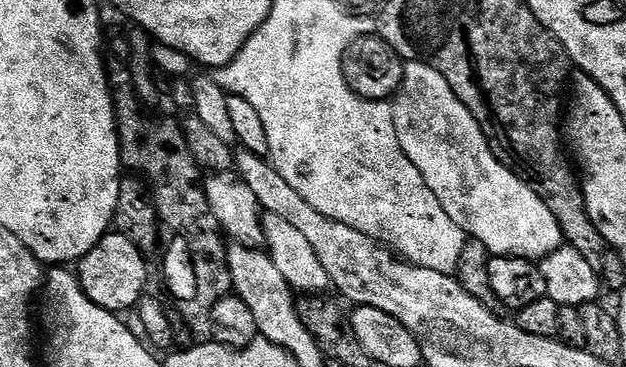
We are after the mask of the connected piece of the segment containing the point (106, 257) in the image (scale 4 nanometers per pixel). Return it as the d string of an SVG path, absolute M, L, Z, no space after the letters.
M114 230L103 236L101 242L88 255L82 257L77 265L76 275L82 281L82 288L88 298L96 302L96 306L122 314L125 313L125 308L133 309L147 291L146 260L147 257L132 241Z

